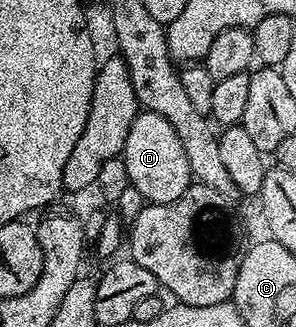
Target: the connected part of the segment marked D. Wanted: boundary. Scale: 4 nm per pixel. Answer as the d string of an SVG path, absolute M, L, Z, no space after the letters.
M141 110L134 118L134 126L130 126L130 134L126 134L126 146L122 153L126 166L126 174L131 187L142 194L149 204L169 204L194 183L190 170L190 162L186 158L186 150L182 150L182 138L174 134L174 126L166 122L166 118L157 112Z

